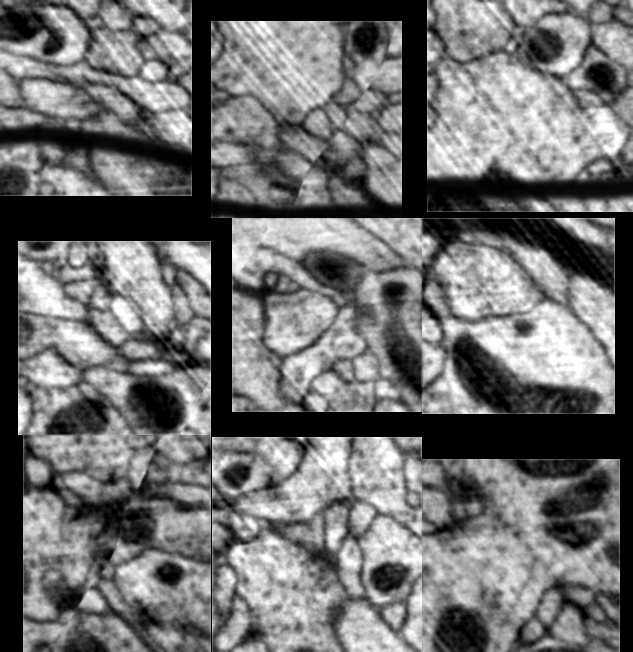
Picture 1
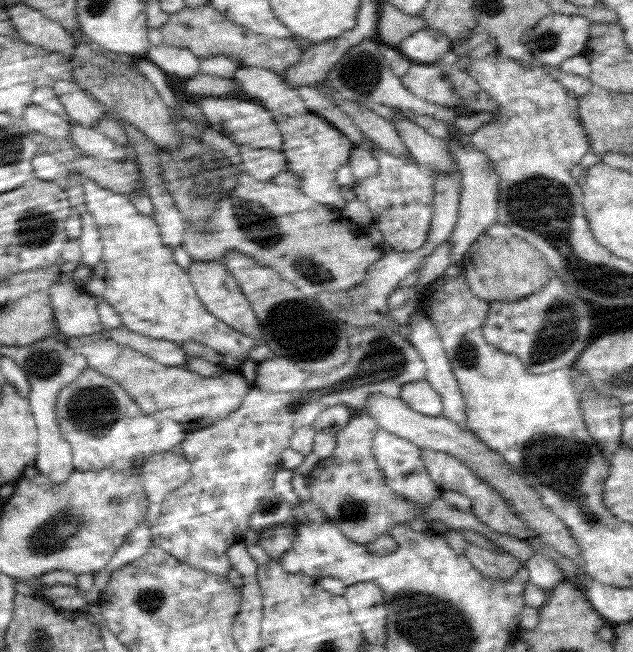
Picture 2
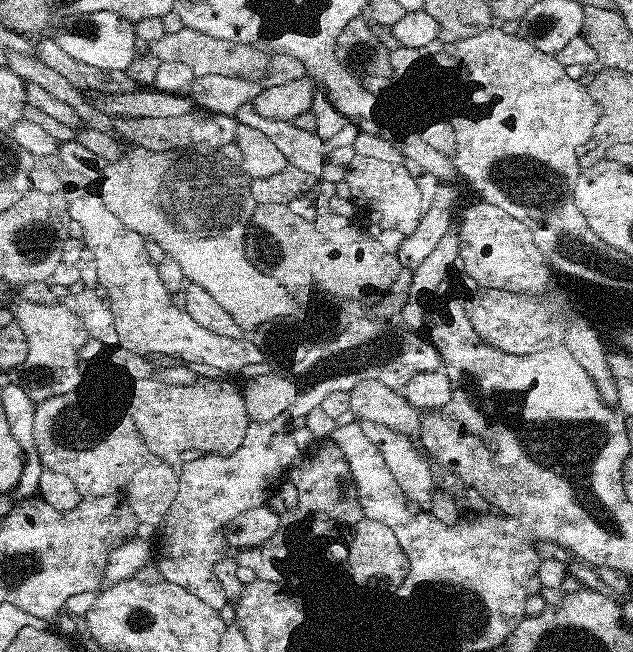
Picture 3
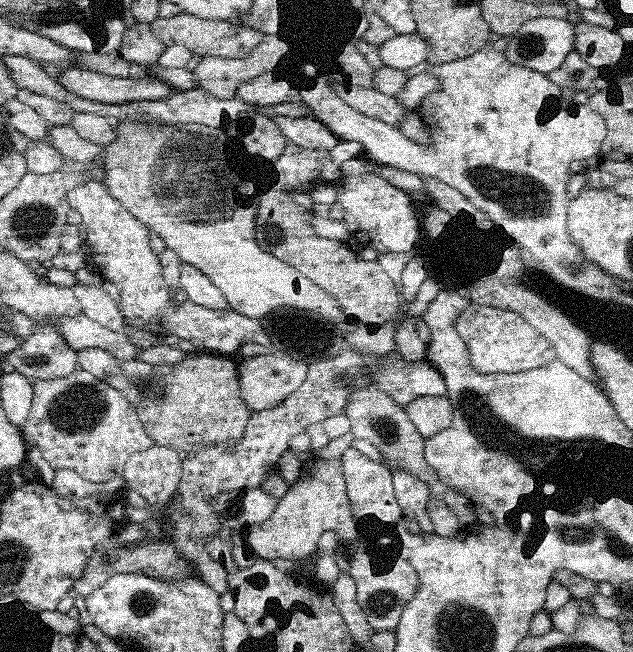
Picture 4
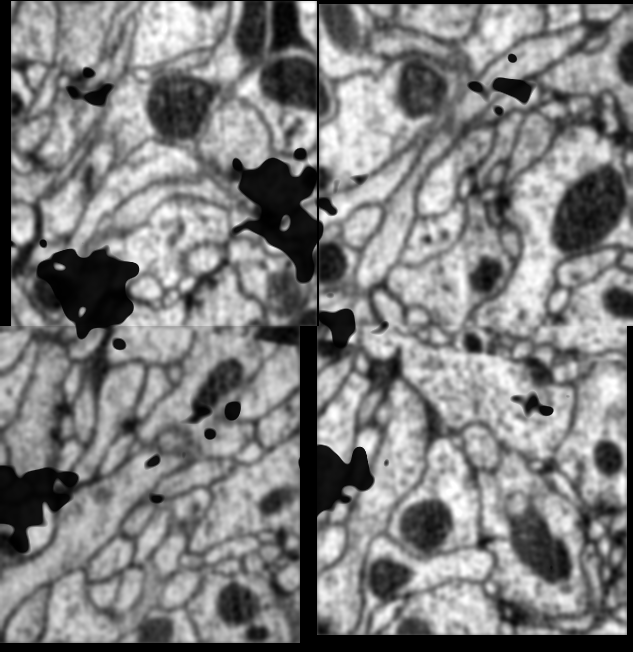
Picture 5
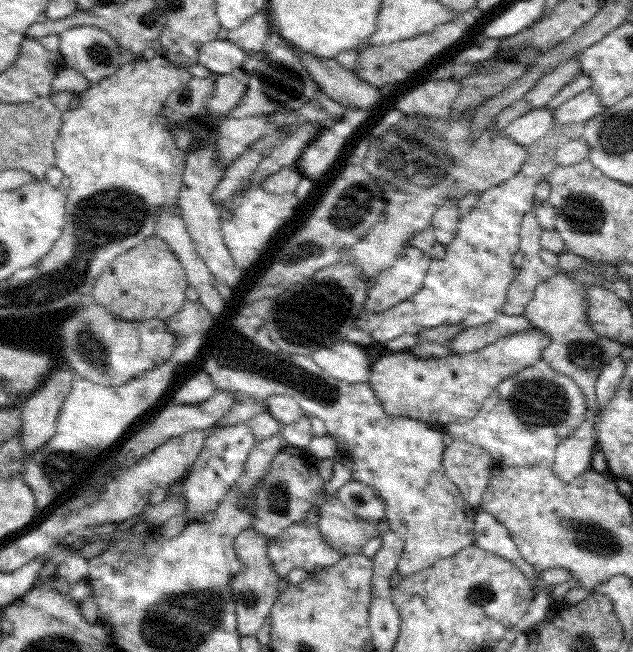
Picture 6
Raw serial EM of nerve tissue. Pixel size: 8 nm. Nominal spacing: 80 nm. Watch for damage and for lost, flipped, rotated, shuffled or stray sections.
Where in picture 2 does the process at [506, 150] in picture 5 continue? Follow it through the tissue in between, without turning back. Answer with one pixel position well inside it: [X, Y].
[349, 487]

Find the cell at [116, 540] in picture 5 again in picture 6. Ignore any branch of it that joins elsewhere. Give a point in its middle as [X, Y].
[543, 90]

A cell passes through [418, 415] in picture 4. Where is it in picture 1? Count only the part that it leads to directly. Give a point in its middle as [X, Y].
[424, 362]

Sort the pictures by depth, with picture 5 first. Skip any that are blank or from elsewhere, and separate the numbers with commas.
5, 2, 6, 3, 4, 1

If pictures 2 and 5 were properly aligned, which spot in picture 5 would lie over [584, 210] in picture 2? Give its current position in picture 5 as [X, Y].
[180, 63]

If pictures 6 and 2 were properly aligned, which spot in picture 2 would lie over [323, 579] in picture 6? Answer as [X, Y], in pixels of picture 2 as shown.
[302, 586]

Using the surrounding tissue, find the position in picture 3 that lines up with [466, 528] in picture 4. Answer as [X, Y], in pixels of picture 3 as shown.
[464, 512]

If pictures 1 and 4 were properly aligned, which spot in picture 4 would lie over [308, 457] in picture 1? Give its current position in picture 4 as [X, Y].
[299, 490]

